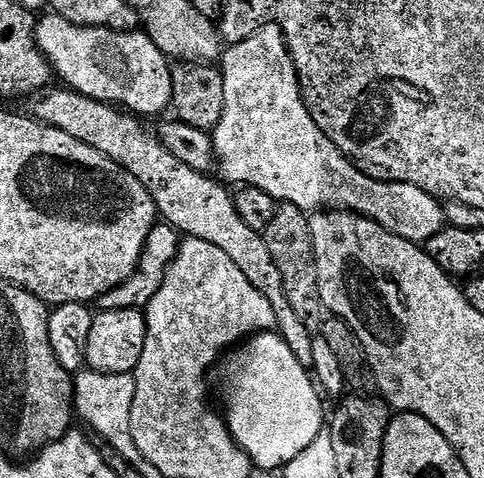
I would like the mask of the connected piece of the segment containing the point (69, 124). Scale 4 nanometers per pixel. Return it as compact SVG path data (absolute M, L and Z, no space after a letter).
M66 86L55 87L48 87L34 97L35 105L29 109L30 115L50 128L65 130L65 134L77 138L77 142L85 142L85 146L93 146L93 150L101 150L105 158L129 170L133 178L145 185L155 203L156 213L166 223L172 224L184 237L201 238L229 254L229 258L237 262L241 274L249 278L249 286L257 286L257 290L269 298L269 306L273 306L275 315L275 328L289 350L297 354L297 362L309 366L313 362L313 334L305 322L297 318L293 306L289 306L289 298L285 298L281 282L281 270L277 270L277 262L273 262L273 254L269 254L269 246L265 246L262 235L245 226L245 218L237 214L234 195L230 191L227 193L228 189L218 179L210 180L212 177L208 173L193 170L185 166L185 162L173 158L158 135L152 129L150 132L140 117L128 114L116 105L73 92Z

